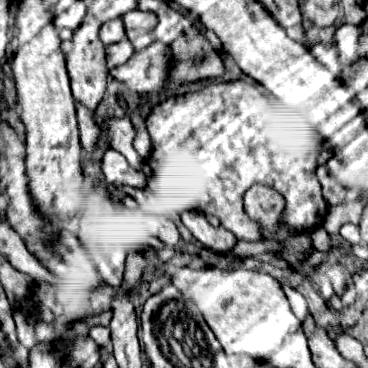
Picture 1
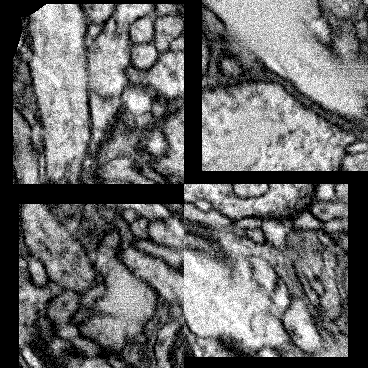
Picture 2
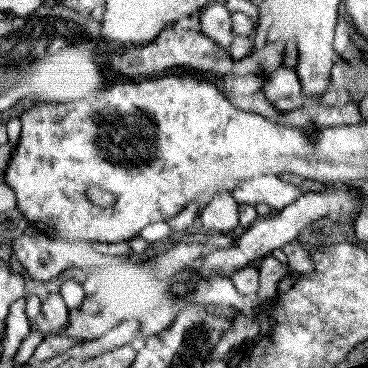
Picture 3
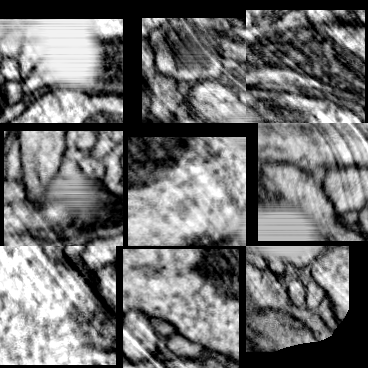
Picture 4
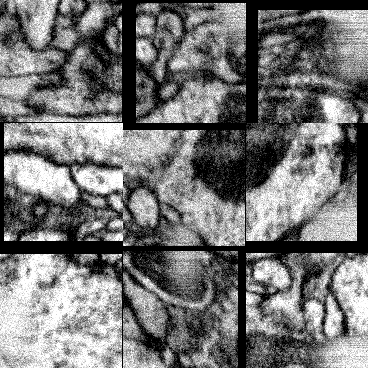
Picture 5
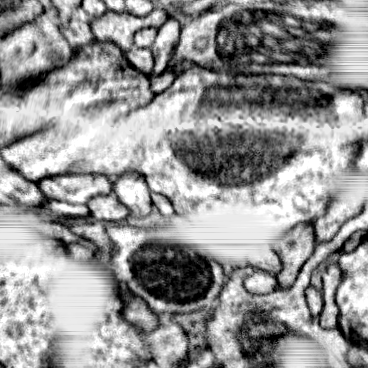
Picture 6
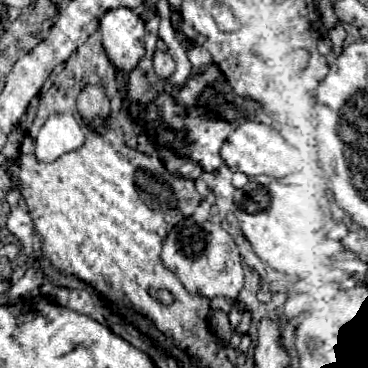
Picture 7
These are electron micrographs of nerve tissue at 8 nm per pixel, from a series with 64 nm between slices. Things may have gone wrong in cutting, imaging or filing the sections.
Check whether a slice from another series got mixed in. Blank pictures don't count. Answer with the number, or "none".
7

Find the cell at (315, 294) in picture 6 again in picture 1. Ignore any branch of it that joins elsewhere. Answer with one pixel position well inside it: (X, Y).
(324, 356)

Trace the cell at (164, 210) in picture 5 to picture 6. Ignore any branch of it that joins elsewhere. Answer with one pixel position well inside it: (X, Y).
(164, 208)

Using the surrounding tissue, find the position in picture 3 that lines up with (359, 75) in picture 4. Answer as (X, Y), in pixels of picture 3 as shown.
(4, 61)

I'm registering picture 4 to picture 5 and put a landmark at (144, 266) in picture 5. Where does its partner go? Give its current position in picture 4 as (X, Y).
(166, 46)

